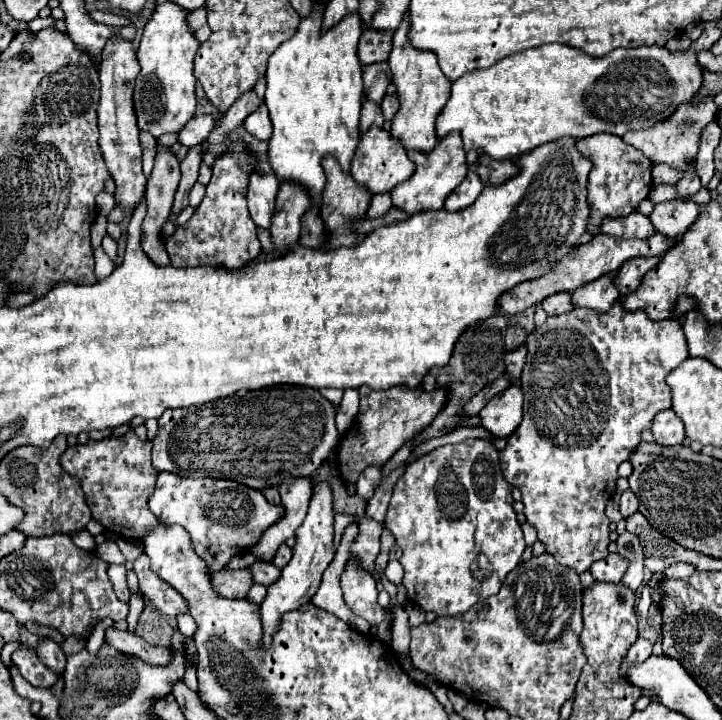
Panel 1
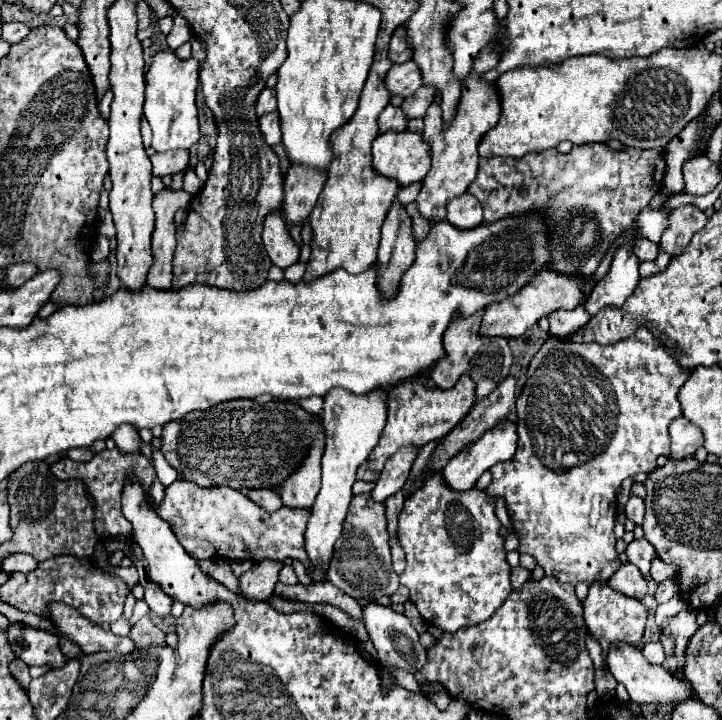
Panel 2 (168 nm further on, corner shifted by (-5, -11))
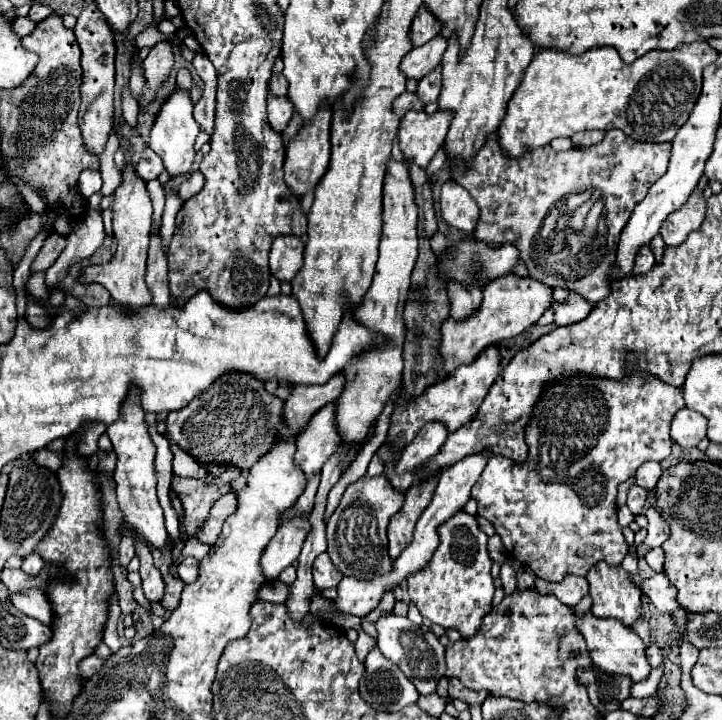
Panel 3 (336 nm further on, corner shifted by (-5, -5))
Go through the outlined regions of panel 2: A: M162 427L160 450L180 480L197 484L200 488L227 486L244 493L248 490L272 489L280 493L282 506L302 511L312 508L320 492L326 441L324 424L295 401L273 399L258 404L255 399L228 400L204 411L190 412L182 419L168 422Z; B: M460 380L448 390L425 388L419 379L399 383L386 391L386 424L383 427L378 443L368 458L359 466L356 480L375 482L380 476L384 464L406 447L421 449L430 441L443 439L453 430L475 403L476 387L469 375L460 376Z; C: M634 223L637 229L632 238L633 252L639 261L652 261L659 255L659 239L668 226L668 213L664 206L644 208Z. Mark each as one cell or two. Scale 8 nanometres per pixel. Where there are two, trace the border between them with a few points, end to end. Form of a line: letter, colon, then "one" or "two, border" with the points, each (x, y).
A: two, border (324, 442), (316, 441), (310, 447), (307, 457), (282, 484), (279, 491)
B: one
C: two, border (634, 237), (636, 235), (643, 235), (658, 243)

